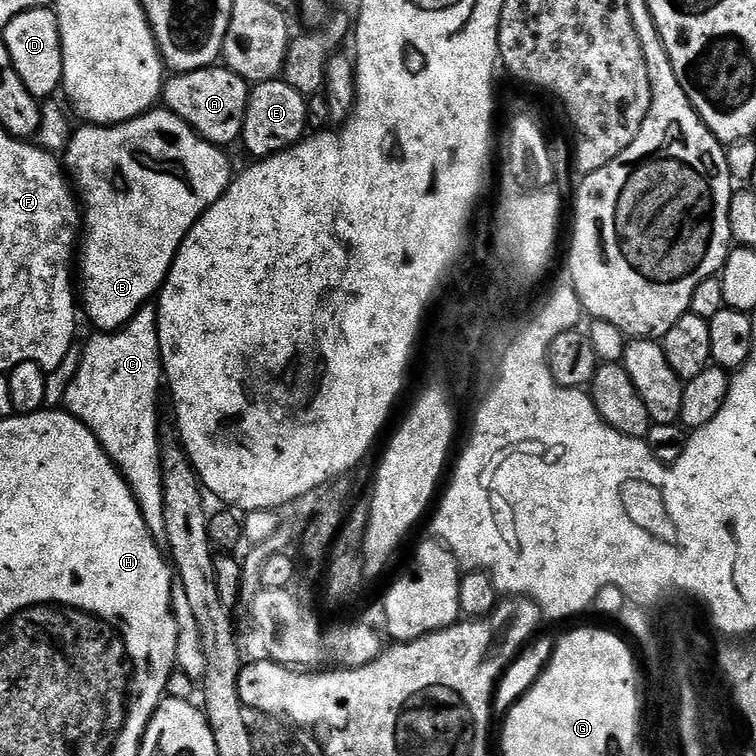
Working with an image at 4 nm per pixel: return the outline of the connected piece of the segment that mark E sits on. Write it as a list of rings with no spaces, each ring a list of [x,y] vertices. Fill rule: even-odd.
[[[282,78],[267,80],[249,91],[246,118],[240,131],[242,145],[252,158],[273,156],[292,148],[309,131],[308,100]]]

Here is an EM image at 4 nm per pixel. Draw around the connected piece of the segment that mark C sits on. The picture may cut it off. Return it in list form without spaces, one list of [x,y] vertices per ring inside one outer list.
[[[155,303],[143,304],[129,324],[114,332],[97,331],[96,336],[88,340],[84,353],[80,356],[80,365],[64,392],[63,407],[78,422],[87,426],[102,450],[116,464],[124,475],[124,481],[132,488],[136,501],[140,504],[142,518],[153,536],[160,538],[164,534],[164,503],[162,502],[162,474],[160,473],[160,416],[156,413],[156,403],[162,392],[162,365],[160,362],[160,335],[156,321]]]

